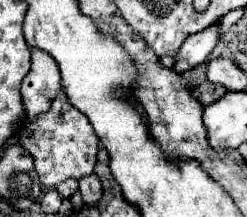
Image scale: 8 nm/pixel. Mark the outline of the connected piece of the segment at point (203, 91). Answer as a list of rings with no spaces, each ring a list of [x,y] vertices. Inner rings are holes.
[[[204,80],[202,84],[198,84],[194,90],[192,90],[192,96],[202,104],[202,106],[210,106],[212,102],[220,100],[228,90],[220,84],[212,84],[208,80]]]

